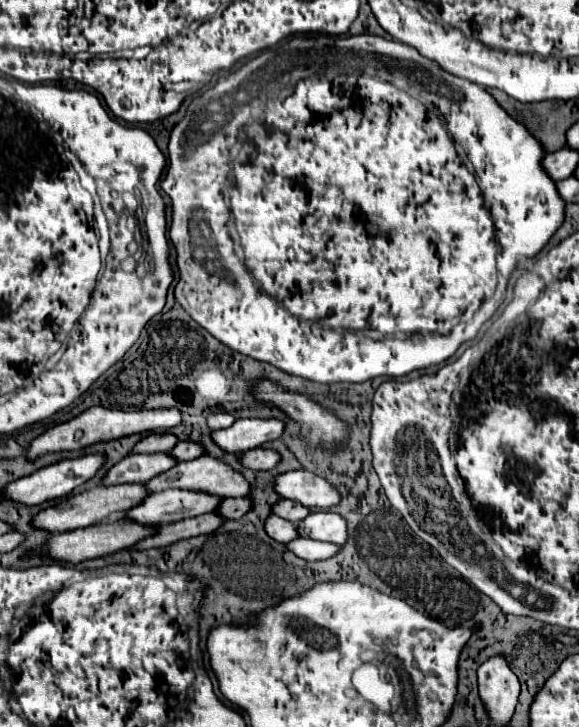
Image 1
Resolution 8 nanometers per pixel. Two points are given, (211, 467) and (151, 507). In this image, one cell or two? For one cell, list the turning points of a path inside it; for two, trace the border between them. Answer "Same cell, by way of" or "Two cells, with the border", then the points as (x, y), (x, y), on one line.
Two cells, with the border (149, 493), (169, 491), (169, 489), (179, 489), (179, 491), (204, 491), (207, 492), (207, 495), (221, 496), (223, 499)

